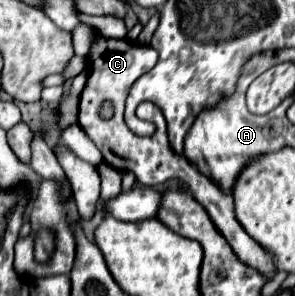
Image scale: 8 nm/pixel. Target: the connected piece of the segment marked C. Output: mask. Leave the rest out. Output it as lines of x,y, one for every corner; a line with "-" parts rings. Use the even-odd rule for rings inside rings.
93,34
87,62
89,62
91,72
89,72
89,78
87,78
85,88
81,92
79,116
77,118
79,118
81,130
93,140
93,144
97,144
99,152
103,154
105,164
113,166
119,172
127,172
127,170
133,172
137,182
143,184
143,186
159,186
159,184
163,184
169,178
183,180
189,186
193,198
205,210
209,210
211,220
215,222
219,232
229,240
229,244
235,250
235,254
245,264
249,264
249,266
257,268
259,272
263,272
263,274
273,278
275,276
275,268
273,268
275,262
257,242
253,242
247,236
245,228
241,228
241,224
237,222
235,212
233,212
233,198
231,198
231,194
221,190
221,186
217,186
217,182
213,182
207,176
203,176
195,164
191,164
189,160
185,160
183,154
177,154
171,148
169,136
167,136
167,122
163,118
163,112
157,112
157,108
155,108
155,112
141,112
143,120
151,120
157,126
155,134
147,136
147,138
133,134
127,128
127,124
123,122
123,108
125,108
125,98
129,94
129,88
141,74
145,74
147,70
151,70
157,64
157,52
151,46
147,46
147,44
135,44
133,42
129,46
127,40
115,40
115,38
105,38
101,34
-
107,102
113,106
113,116
111,118
101,118
99,116
101,108

